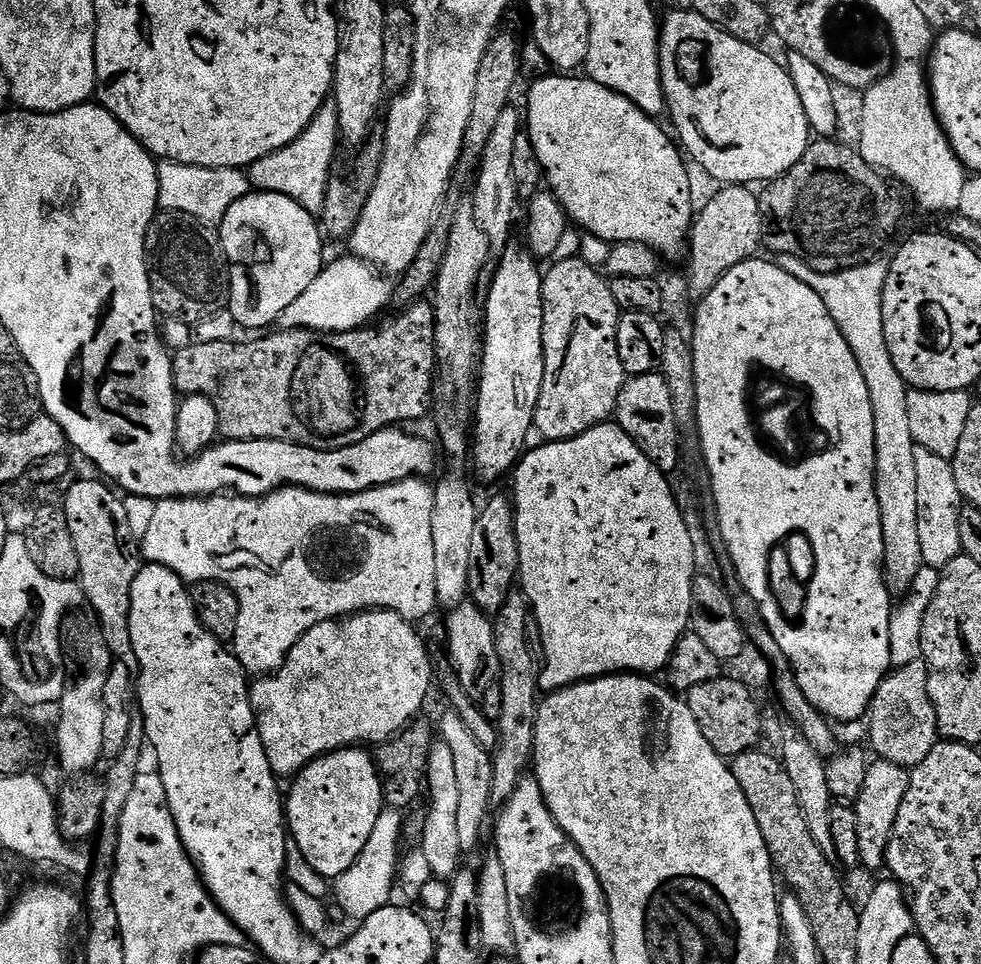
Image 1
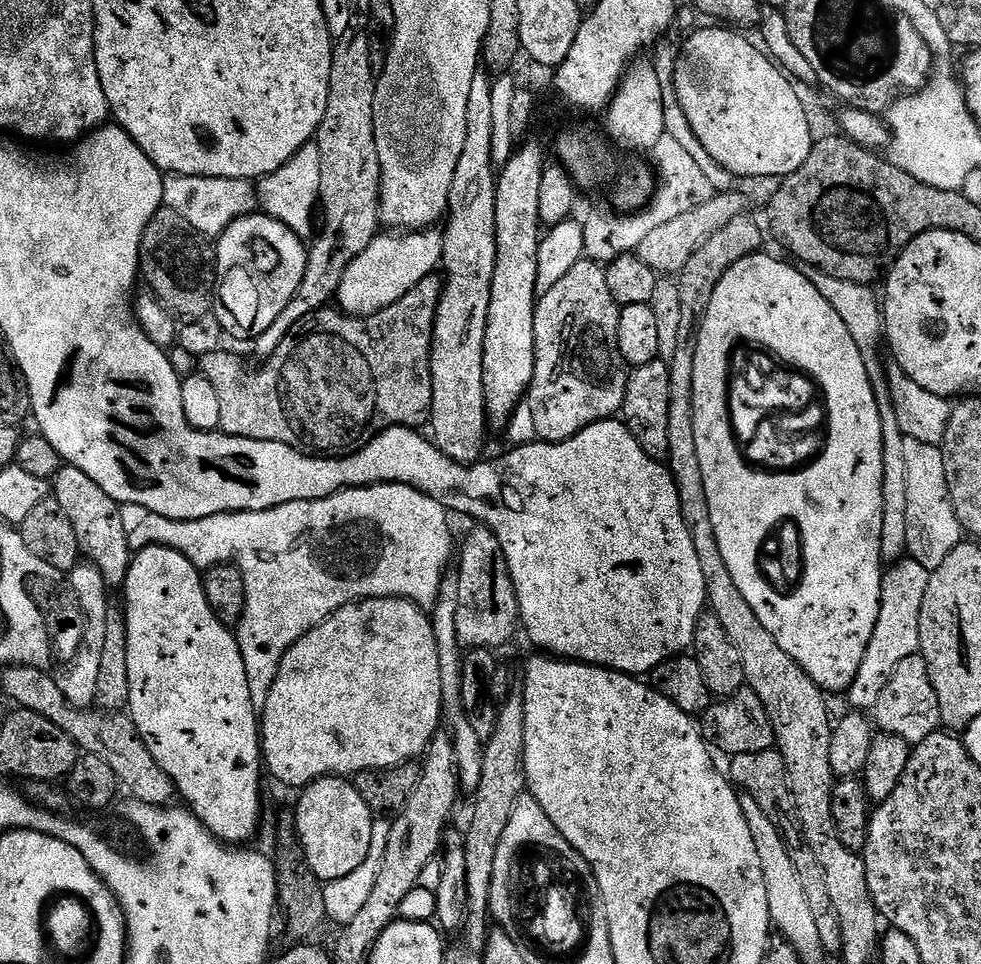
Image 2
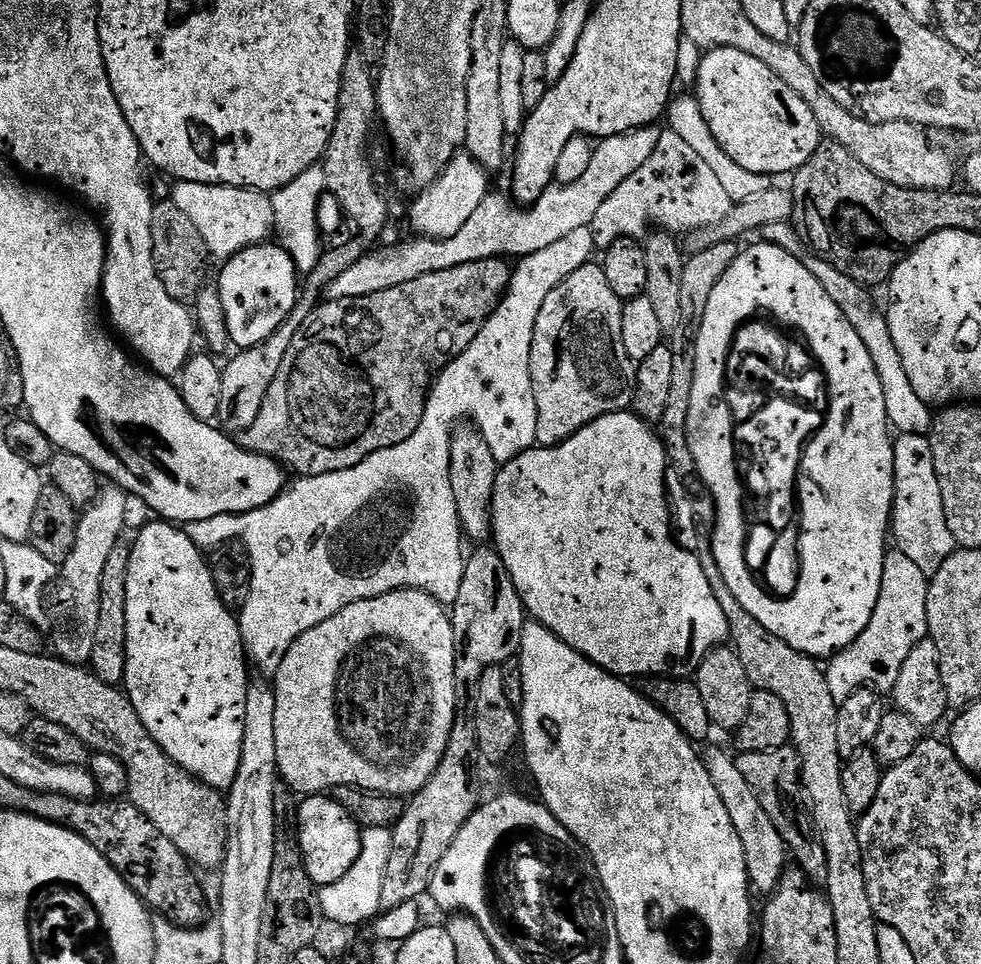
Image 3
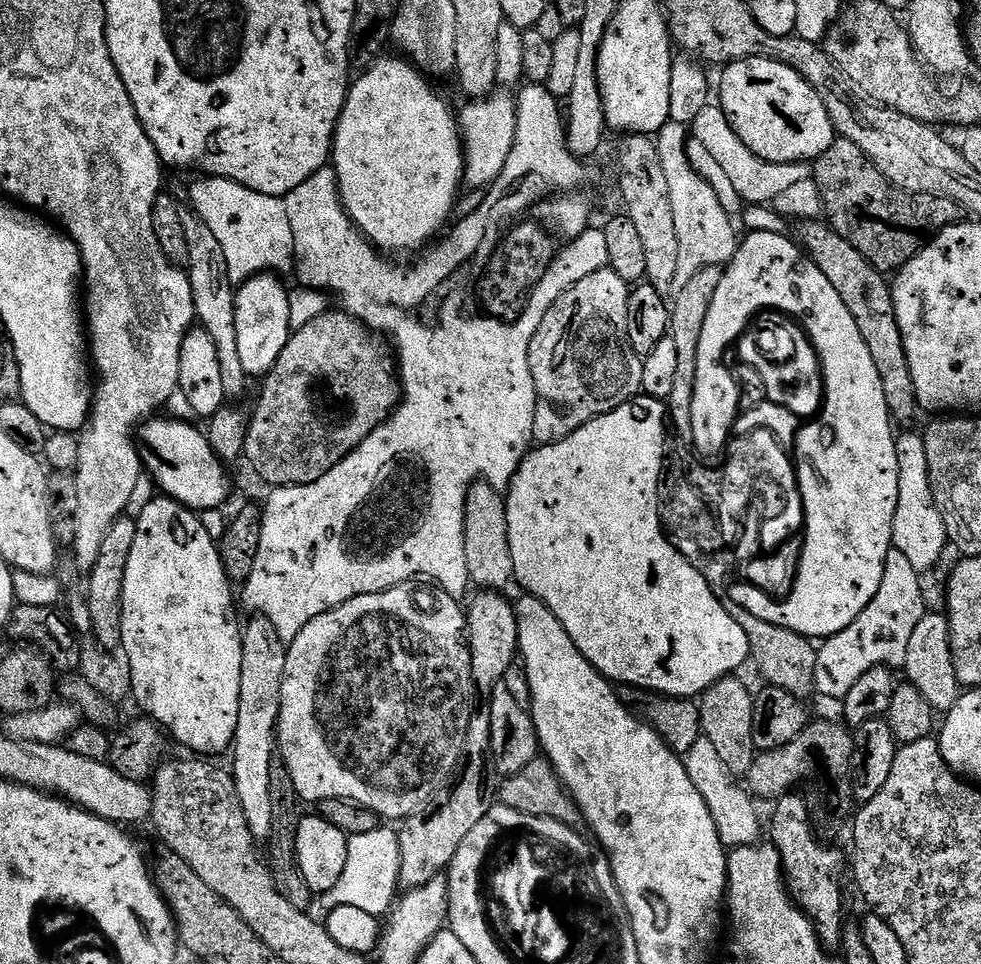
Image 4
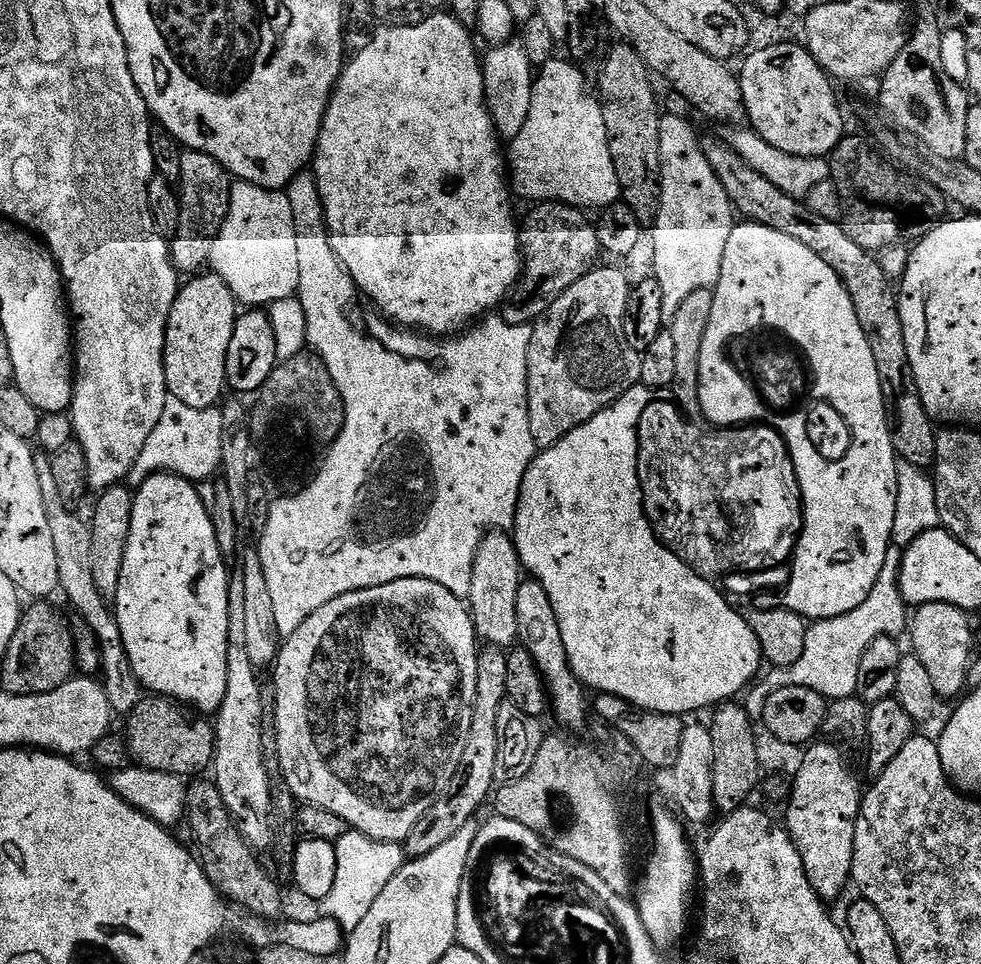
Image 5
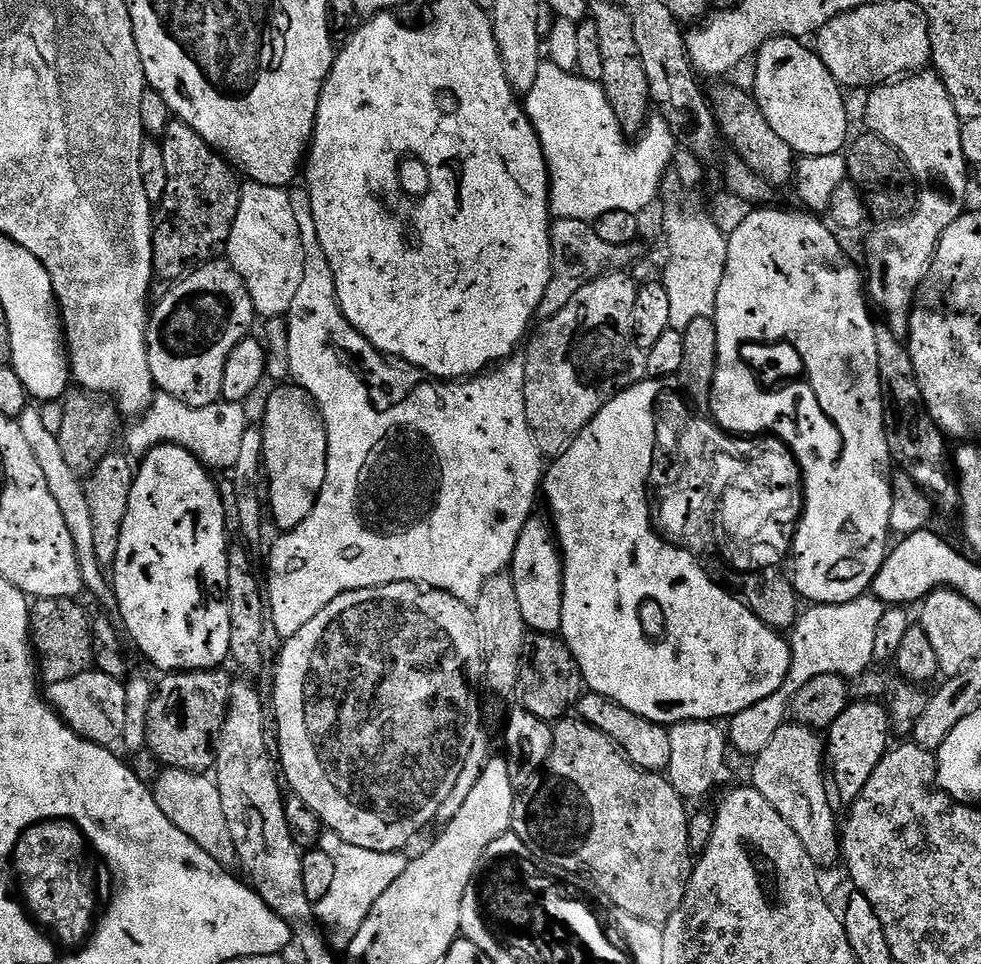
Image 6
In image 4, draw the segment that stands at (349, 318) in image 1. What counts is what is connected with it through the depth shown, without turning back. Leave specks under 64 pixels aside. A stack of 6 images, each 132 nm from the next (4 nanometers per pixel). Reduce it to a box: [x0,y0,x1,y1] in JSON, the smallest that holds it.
[458,90,516,189]

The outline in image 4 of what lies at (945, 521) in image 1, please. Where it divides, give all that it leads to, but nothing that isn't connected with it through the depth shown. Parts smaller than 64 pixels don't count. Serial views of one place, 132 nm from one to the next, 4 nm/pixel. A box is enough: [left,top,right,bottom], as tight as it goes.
[892,430,949,574]

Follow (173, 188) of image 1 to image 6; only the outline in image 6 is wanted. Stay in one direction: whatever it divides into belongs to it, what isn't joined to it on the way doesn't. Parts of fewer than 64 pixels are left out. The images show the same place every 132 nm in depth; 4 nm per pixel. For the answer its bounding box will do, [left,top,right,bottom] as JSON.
[226,182,304,321]

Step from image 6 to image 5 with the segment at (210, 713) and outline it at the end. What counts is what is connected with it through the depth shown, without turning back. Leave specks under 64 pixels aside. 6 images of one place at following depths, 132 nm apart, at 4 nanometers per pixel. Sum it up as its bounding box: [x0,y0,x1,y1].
[126,695,216,778]

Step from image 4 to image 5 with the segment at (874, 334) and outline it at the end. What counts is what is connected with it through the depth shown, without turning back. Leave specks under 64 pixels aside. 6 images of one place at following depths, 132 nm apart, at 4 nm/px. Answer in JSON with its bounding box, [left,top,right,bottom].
[700,136,938,470]

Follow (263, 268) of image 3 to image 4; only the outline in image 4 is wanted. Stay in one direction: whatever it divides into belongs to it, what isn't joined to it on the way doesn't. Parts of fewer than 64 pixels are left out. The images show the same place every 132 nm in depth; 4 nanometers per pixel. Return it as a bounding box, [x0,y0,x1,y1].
[235,275,294,378]

